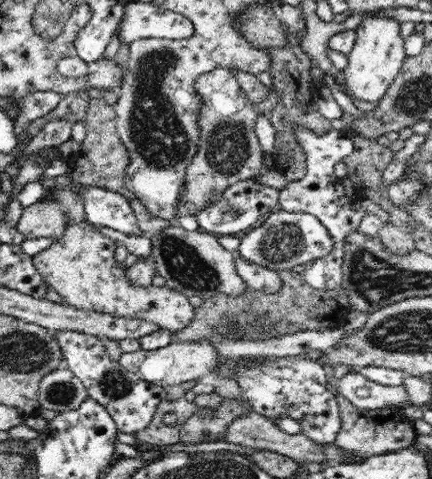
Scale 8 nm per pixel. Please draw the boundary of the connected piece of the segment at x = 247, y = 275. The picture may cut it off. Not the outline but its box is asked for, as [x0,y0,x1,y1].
[234,255,283,294]

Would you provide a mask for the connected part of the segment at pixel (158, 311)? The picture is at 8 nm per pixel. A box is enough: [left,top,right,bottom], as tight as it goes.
[32,220,195,332]

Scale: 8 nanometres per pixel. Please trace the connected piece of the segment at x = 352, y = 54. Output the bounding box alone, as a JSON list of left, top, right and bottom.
[341,15,407,103]

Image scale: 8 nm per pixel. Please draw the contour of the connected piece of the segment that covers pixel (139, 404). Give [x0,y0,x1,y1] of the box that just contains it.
[57,330,168,434]

